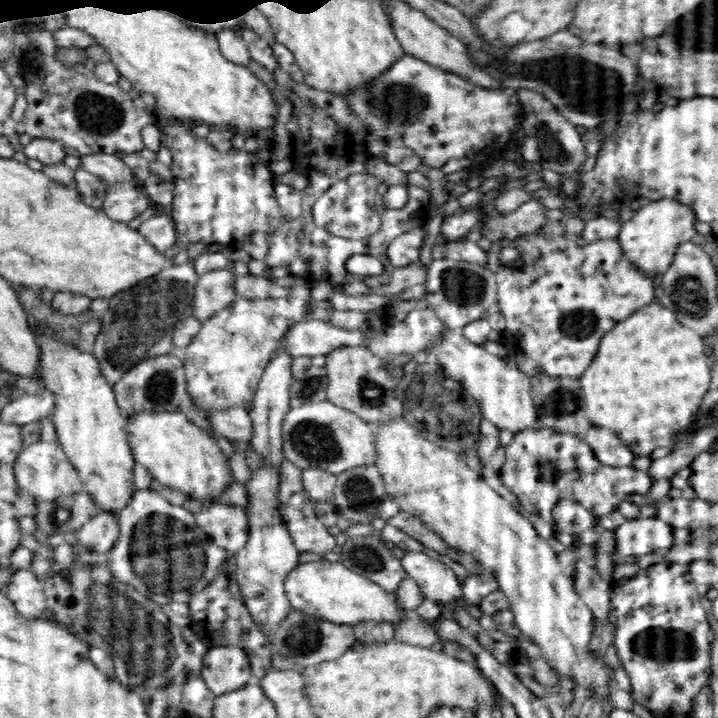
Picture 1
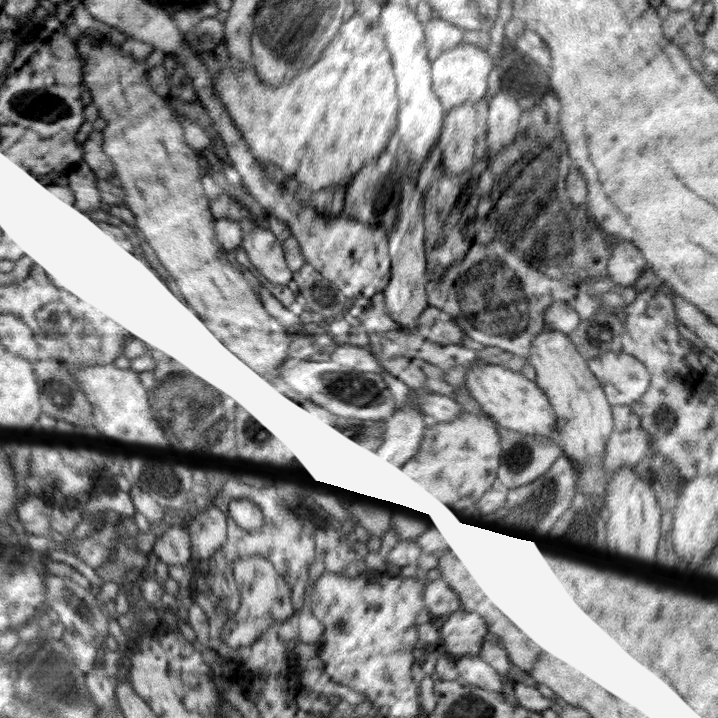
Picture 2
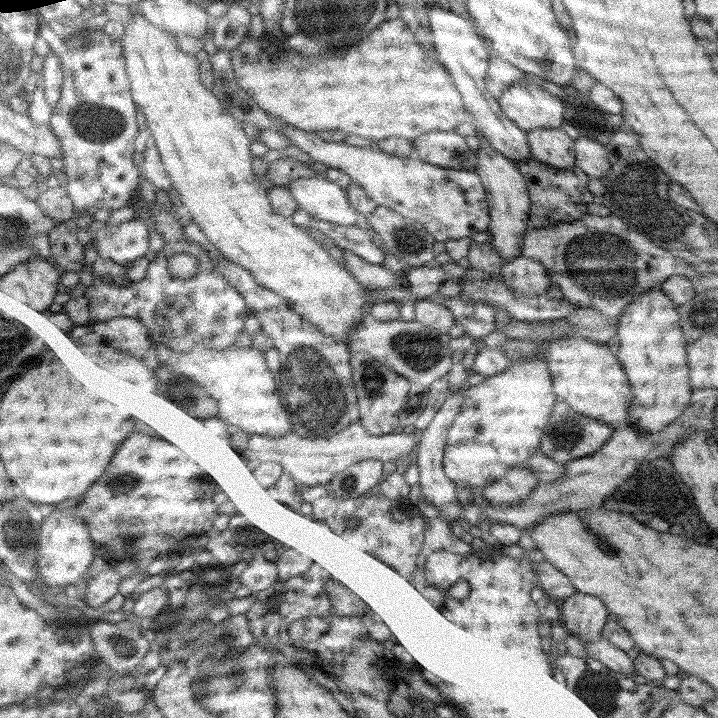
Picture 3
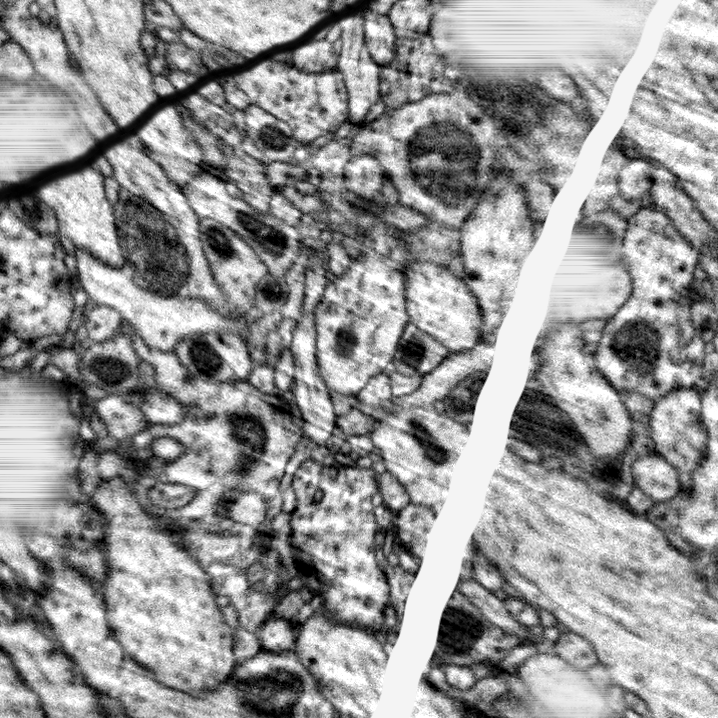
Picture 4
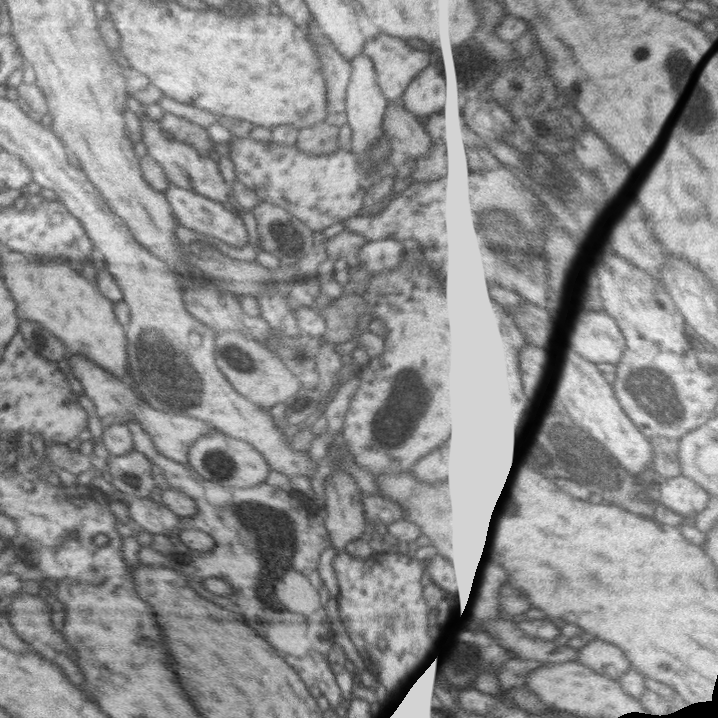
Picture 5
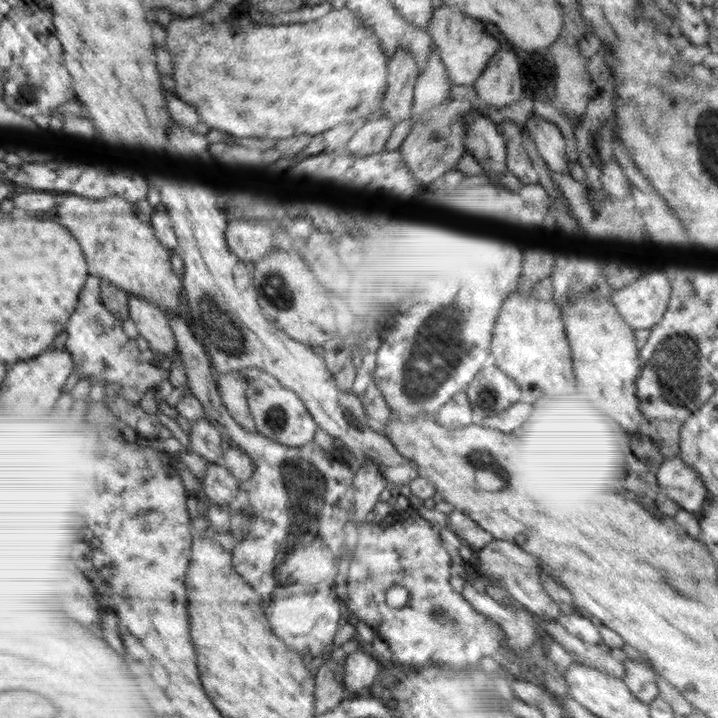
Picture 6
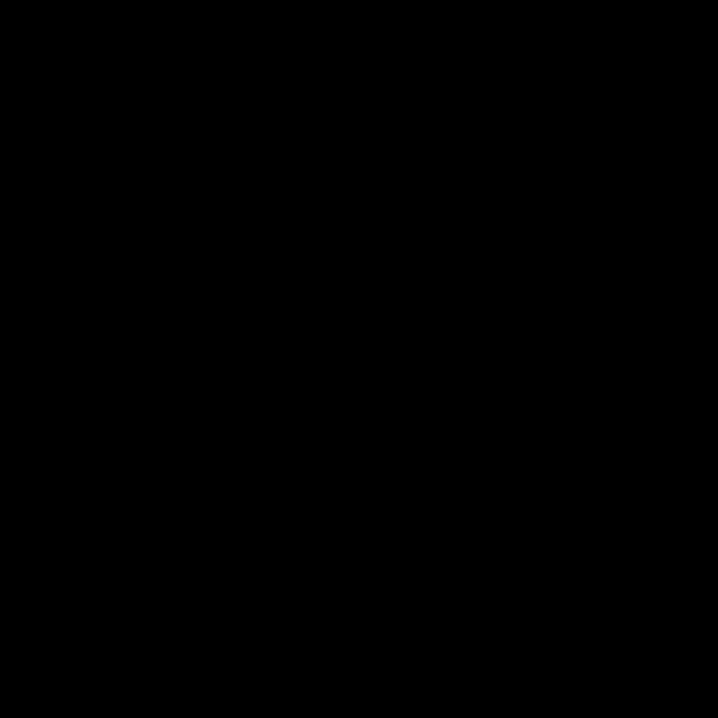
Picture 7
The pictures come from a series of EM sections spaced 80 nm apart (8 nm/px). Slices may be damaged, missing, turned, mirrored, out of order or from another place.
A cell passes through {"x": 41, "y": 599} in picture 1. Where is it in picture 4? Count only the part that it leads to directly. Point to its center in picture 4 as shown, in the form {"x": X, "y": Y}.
{"x": 635, "y": 179}

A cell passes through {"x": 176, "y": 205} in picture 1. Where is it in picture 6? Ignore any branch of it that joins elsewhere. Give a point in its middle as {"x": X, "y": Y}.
{"x": 433, "y": 625}

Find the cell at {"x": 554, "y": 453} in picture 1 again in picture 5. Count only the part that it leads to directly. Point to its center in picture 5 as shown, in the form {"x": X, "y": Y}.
{"x": 31, "y": 224}

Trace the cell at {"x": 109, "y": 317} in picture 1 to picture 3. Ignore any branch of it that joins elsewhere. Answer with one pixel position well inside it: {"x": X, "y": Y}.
{"x": 590, "y": 480}

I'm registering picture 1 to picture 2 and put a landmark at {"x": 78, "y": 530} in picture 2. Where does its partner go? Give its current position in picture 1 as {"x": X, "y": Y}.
{"x": 556, "y": 223}

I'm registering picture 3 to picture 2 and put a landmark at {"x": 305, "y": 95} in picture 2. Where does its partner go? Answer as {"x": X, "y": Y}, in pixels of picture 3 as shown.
{"x": 349, "y": 78}

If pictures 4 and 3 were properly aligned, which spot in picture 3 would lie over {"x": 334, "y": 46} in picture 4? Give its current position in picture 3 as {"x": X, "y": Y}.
{"x": 462, "y": 141}

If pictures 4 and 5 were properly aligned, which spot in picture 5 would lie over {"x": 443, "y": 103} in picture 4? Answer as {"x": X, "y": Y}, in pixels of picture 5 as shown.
{"x": 490, "y": 182}

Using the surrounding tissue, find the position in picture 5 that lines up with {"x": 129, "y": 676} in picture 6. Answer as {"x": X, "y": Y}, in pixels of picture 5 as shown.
{"x": 76, "y": 683}

